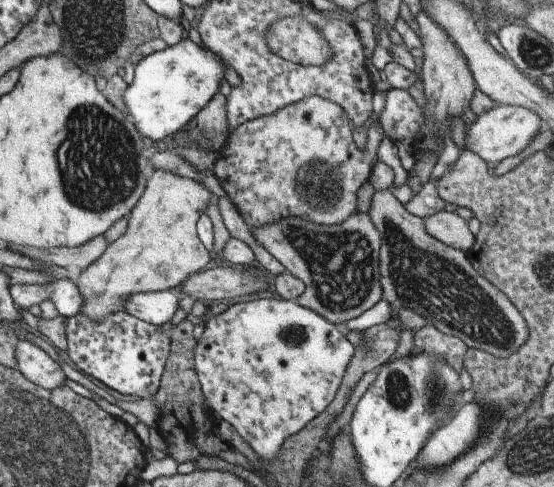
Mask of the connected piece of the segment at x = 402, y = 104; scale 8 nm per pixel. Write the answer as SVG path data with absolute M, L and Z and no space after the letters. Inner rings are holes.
M391 88L384 98L384 108L377 116L380 128L394 143L406 138L413 140L424 126L424 114L404 89Z

